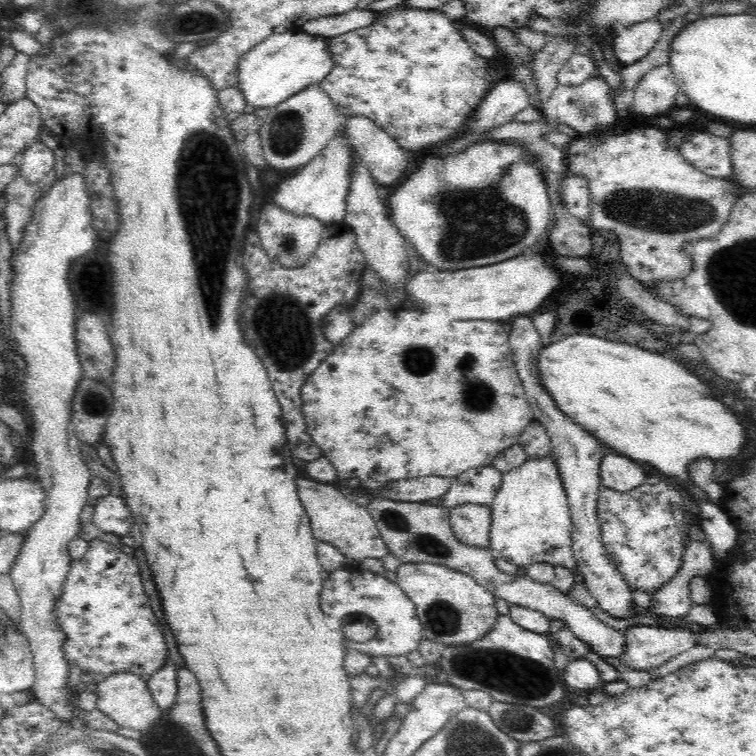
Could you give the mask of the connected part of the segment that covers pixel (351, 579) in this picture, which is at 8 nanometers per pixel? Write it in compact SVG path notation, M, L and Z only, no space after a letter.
M346 566L325 574L328 578L322 588L322 610L324 622L330 630L340 630L342 620L358 614L359 618L366 616L376 625L376 636L368 642L350 642L344 640L346 648L374 656L407 656L418 650L422 640L422 625L417 615L415 604L406 596L399 584L386 579L379 573L363 570L348 570Z

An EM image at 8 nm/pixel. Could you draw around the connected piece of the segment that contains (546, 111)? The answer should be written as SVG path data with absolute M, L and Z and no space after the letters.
M598 75L576 86L558 85L547 103L543 104L541 112L545 118L570 126L579 136L588 136L588 134L592 136L596 132L603 132L609 129L611 124L616 123L618 118L613 90L603 77Z

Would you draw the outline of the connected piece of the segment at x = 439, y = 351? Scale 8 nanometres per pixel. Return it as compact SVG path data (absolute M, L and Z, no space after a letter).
M388 308L376 312L374 316L369 316L364 320L362 326L354 327L348 338L338 343L333 352L334 354L330 354L330 358L325 358L324 362L320 363L318 370L314 370L314 374L310 374L310 378L306 378L306 384L302 386L303 415L308 424L308 434L320 447L321 456L328 458L336 469L337 480L354 478L358 480L364 491L382 492L382 490L386 490L386 484L390 484L391 480L404 480L419 476L457 477L465 470L490 465L501 452L517 443L522 431L534 420L522 381L516 372L514 362L512 362L508 334L502 324L498 324L498 322L454 320L454 322L440 326L436 322L436 314L428 314L428 312L420 312L420 310L410 312L410 310L390 310Z

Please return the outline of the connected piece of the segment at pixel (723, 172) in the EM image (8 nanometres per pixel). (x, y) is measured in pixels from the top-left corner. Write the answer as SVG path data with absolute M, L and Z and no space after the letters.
M692 132L682 140L679 147L680 154L694 168L714 178L729 178L734 172L730 144L726 138L706 134L706 132Z

